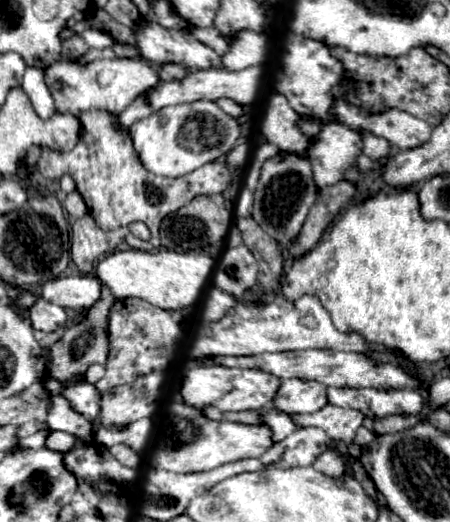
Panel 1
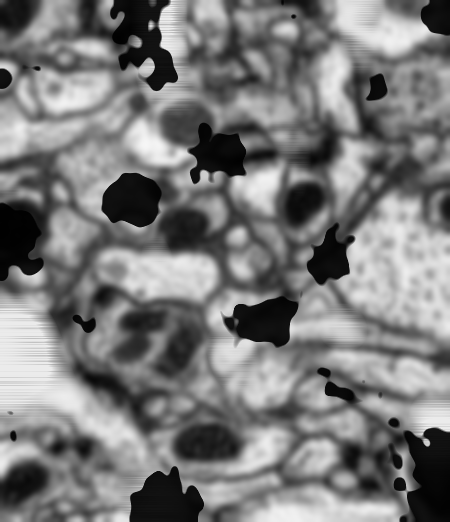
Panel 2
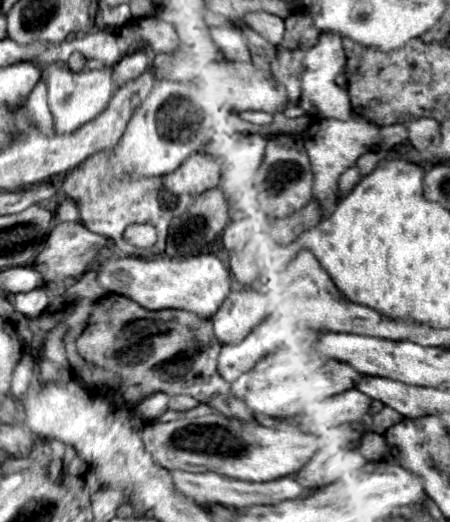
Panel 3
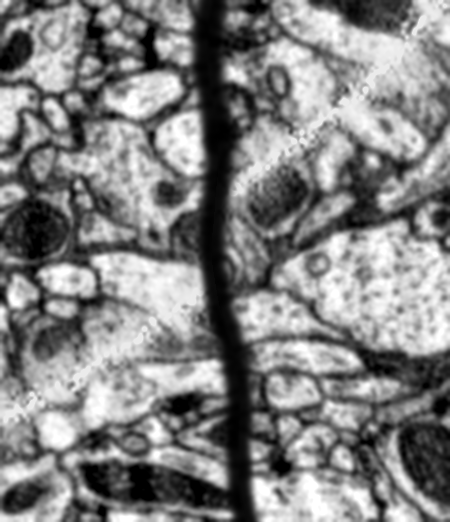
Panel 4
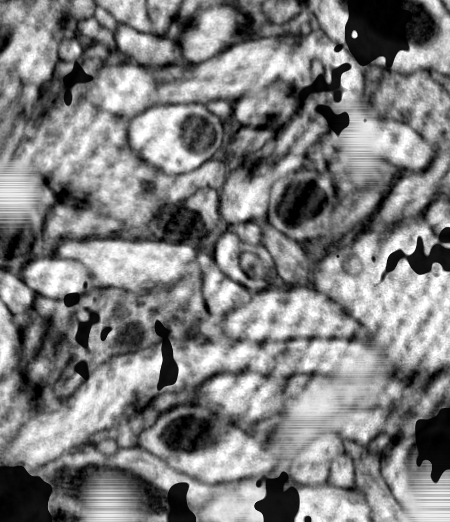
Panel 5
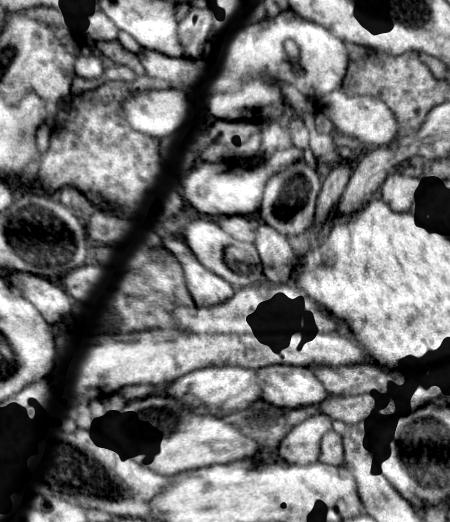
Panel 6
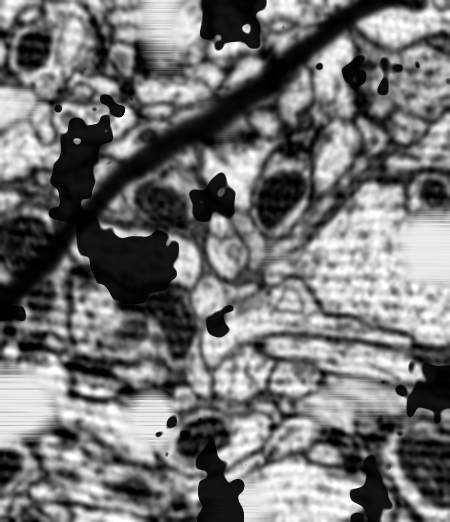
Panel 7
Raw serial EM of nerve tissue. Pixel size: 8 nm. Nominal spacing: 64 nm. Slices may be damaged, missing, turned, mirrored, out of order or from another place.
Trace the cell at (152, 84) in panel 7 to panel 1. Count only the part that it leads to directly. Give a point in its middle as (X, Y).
(158, 43)

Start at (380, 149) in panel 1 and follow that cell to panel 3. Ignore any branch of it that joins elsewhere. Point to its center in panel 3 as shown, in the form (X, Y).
(396, 133)

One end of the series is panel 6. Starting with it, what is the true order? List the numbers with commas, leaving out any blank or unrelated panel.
6, 5, 4, 1, 7, 2, 3

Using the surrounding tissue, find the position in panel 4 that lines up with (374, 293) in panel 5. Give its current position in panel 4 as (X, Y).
(339, 293)

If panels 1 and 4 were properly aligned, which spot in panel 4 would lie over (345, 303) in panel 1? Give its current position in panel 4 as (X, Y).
(333, 298)

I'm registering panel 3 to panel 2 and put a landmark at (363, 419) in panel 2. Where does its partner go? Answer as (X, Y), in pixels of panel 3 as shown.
(366, 401)

